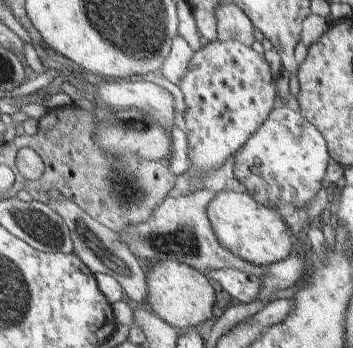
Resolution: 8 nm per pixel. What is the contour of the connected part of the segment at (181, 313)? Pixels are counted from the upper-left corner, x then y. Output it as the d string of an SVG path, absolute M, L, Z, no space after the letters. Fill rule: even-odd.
M154 261L146 272L149 284L149 297L146 306L153 310L160 318L177 329L192 330L202 322L210 320L216 314L216 290L210 284L207 275L197 268L180 261Z

